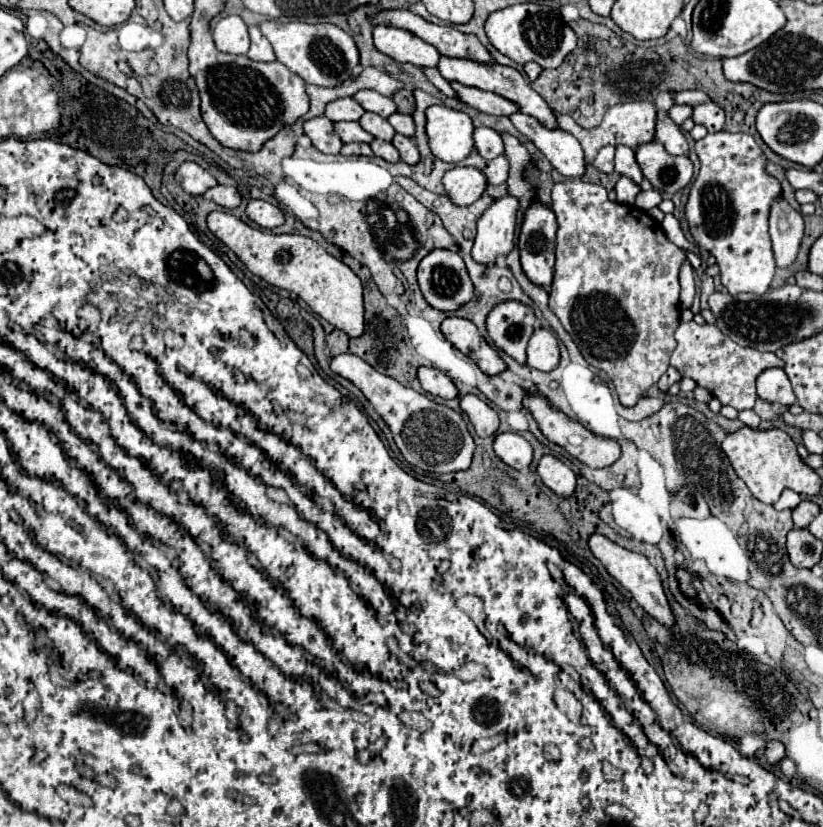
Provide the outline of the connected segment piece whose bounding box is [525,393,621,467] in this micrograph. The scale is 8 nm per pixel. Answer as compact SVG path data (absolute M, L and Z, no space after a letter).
M527 393L527 397L525 397L525 407L533 413L533 417L535 417L535 421L539 423L539 429L543 431L543 435L545 435L549 441L557 443L559 447L567 449L567 451L569 451L573 457L577 457L581 463L585 463L585 465L589 465L589 467L609 467L609 465L613 465L613 463L619 459L621 449L619 449L619 443L617 443L617 441L601 439L601 437L593 435L589 429L585 429L581 423L569 419L569 417L567 417L565 413L561 413L559 409L551 409L551 407L549 407L543 399L539 399L537 395Z

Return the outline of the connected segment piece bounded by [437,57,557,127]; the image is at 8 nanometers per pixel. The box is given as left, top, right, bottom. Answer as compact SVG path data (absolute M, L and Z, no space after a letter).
M441 57L439 63L437 63L437 69L447 81L457 81L465 87L477 87L477 89L483 89L483 91L493 91L493 93L497 93L505 99L513 99L513 103L517 103L521 107L521 113L527 113L527 115L539 119L547 127L557 127L557 121L551 113L551 107L541 99L541 95L537 95L531 89L529 81L513 67L505 67L505 65L499 65L499 63L477 63L477 61L471 61L471 59Z

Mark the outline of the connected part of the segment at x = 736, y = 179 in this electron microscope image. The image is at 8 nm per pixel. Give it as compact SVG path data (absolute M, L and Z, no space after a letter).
M719 131L719 133L709 133L707 137L703 137L701 141L695 143L695 151L699 155L700 169L691 191L689 191L689 201L685 205L685 217L687 217L687 223L689 223L689 231L693 235L693 239L697 241L699 247L705 247L715 259L717 259L717 265L721 269L721 283L725 285L725 289L731 293L731 295L739 295L739 293L753 293L753 295L763 295L769 285L771 285L771 279L773 279L773 273L775 273L775 263L773 263L773 255L771 255L771 239L769 239L769 233L767 233L767 219L769 219L769 211L771 211L771 203L781 199L781 185L775 177L771 177L765 167L767 167L767 157L765 153L761 151L761 147L757 145L757 141L751 137L751 135L745 135L745 133L729 133L729 131Z

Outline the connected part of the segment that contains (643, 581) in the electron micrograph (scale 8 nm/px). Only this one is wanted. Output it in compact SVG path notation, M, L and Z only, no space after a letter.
M593 533L589 537L589 549L593 551L593 555L603 563L603 567L607 569L607 573L617 579L621 583L621 587L625 587L633 599L651 615L655 617L657 621L665 623L665 627L673 627L673 613L671 613L671 607L667 603L667 597L665 597L665 591L663 591L663 585L661 585L661 579L655 571L655 567L645 559L645 555L641 553L633 553L629 549L623 549L621 545L609 541L607 537L599 535L599 533Z

